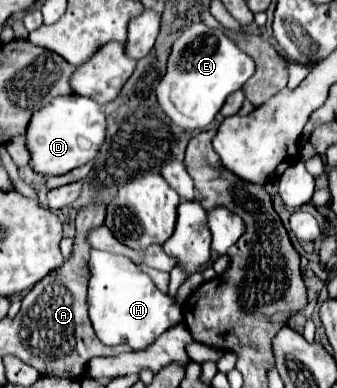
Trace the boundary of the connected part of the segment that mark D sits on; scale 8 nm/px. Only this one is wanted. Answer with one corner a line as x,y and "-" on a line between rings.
68,95
68,97
54,99
48,107
36,111
36,115
32,115
32,123
28,123
26,135
28,135
28,149
32,155
30,167
40,175
64,175
80,165
86,165
88,161
100,155
100,149
106,141
106,115
98,105
98,101
94,101
92,97

